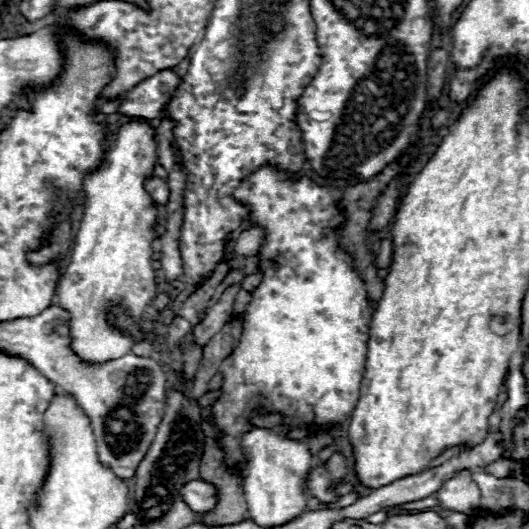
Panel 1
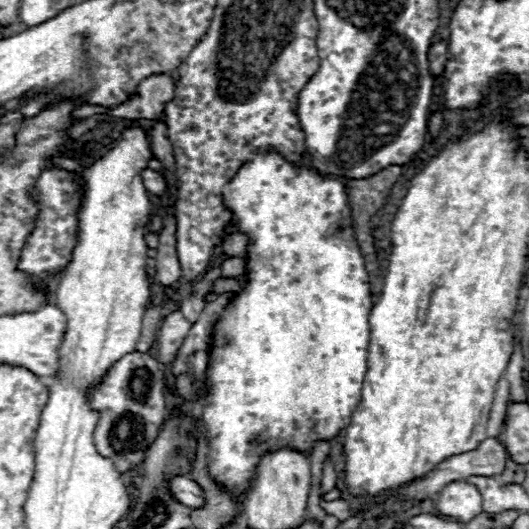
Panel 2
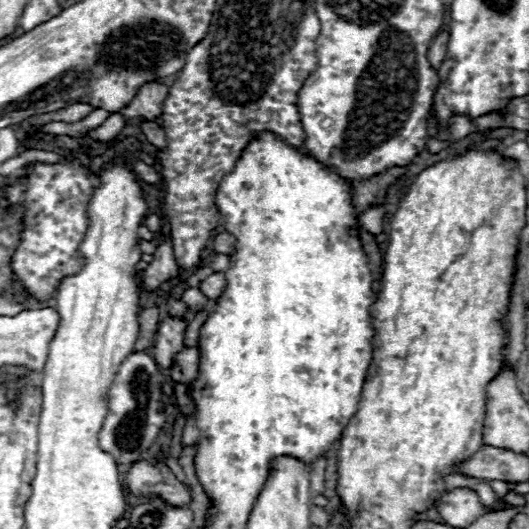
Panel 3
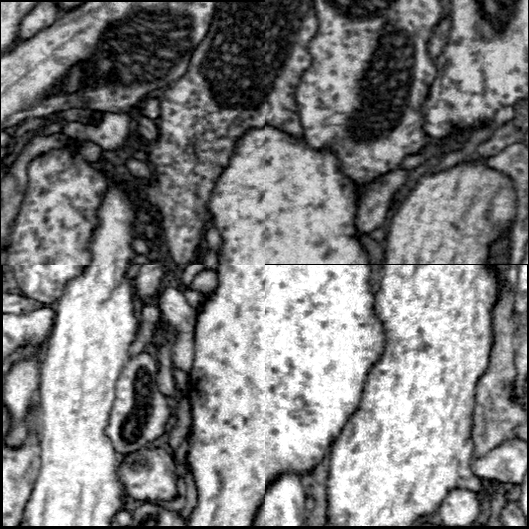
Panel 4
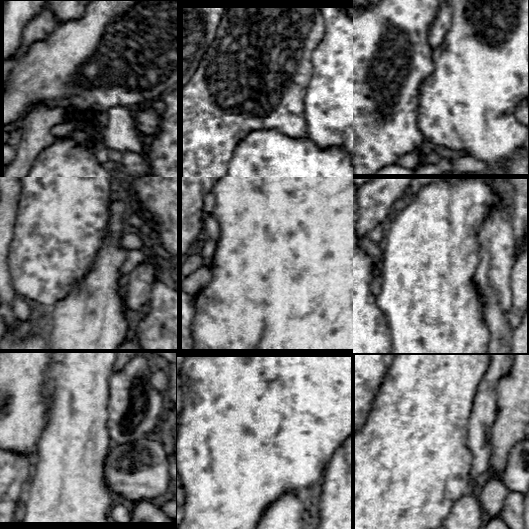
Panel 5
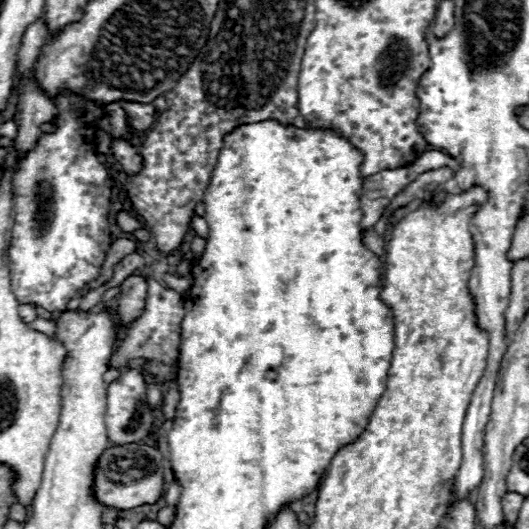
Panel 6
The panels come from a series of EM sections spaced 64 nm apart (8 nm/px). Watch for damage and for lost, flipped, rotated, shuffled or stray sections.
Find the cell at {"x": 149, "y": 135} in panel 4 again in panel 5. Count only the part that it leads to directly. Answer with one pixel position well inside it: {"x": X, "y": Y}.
{"x": 147, "y": 122}

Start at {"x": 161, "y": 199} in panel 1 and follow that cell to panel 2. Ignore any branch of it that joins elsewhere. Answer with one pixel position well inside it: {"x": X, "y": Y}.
{"x": 154, "y": 183}

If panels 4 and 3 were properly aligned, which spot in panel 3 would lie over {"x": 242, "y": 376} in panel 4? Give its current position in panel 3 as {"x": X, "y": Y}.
{"x": 239, "y": 379}

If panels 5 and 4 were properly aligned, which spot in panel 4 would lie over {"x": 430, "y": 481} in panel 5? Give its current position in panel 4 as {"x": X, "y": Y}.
{"x": 425, "y": 475}

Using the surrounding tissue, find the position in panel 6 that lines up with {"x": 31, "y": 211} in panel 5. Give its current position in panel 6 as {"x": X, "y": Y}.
{"x": 31, "y": 215}

